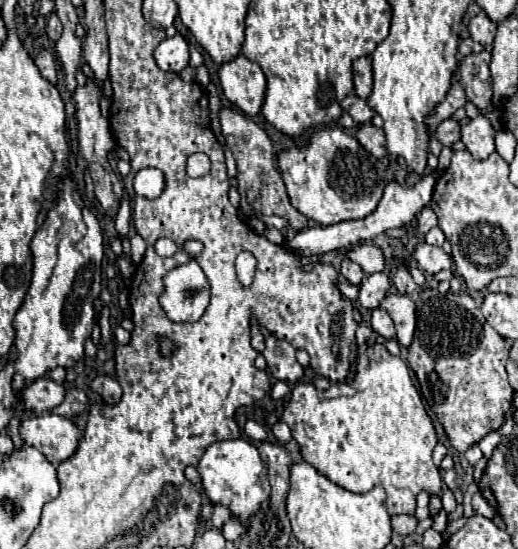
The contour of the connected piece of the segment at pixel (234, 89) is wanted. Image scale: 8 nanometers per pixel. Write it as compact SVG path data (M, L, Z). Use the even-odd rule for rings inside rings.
M243 55L223 63L219 69L219 83L223 95L245 115L257 115L261 111L267 81L257 63Z

